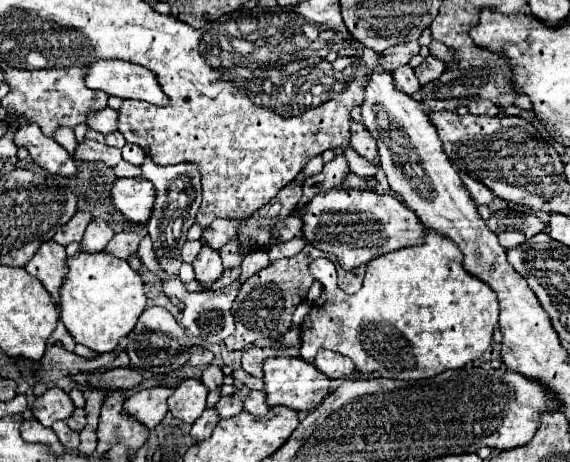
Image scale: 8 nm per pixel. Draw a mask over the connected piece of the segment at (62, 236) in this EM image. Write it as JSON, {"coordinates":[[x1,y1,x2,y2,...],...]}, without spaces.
{"coordinates":[[76,212,74,218,70,218,70,222,66,226,62,226,62,230,58,230,58,234,54,234,52,240,62,246,68,246,70,242,80,242,90,220,92,220,90,212]]}

